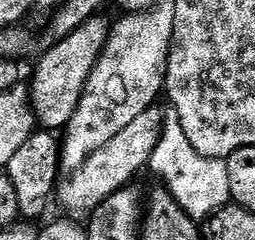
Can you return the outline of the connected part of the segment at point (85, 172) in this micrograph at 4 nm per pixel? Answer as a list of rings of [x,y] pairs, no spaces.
[[[152,107],[137,116],[134,121],[122,129],[119,134],[115,135],[110,142],[105,143],[103,147],[98,151],[93,152],[88,159],[86,159],[81,168],[72,170],[72,173],[68,176],[70,179],[64,178],[58,184],[58,190],[56,192],[57,201],[71,211],[86,211],[91,213],[94,209],[97,209],[99,203],[104,199],[107,199],[119,189],[126,188],[132,181],[130,181],[141,169],[145,169],[148,166],[150,157],[159,143],[159,139],[162,135],[164,110],[159,107]]]

